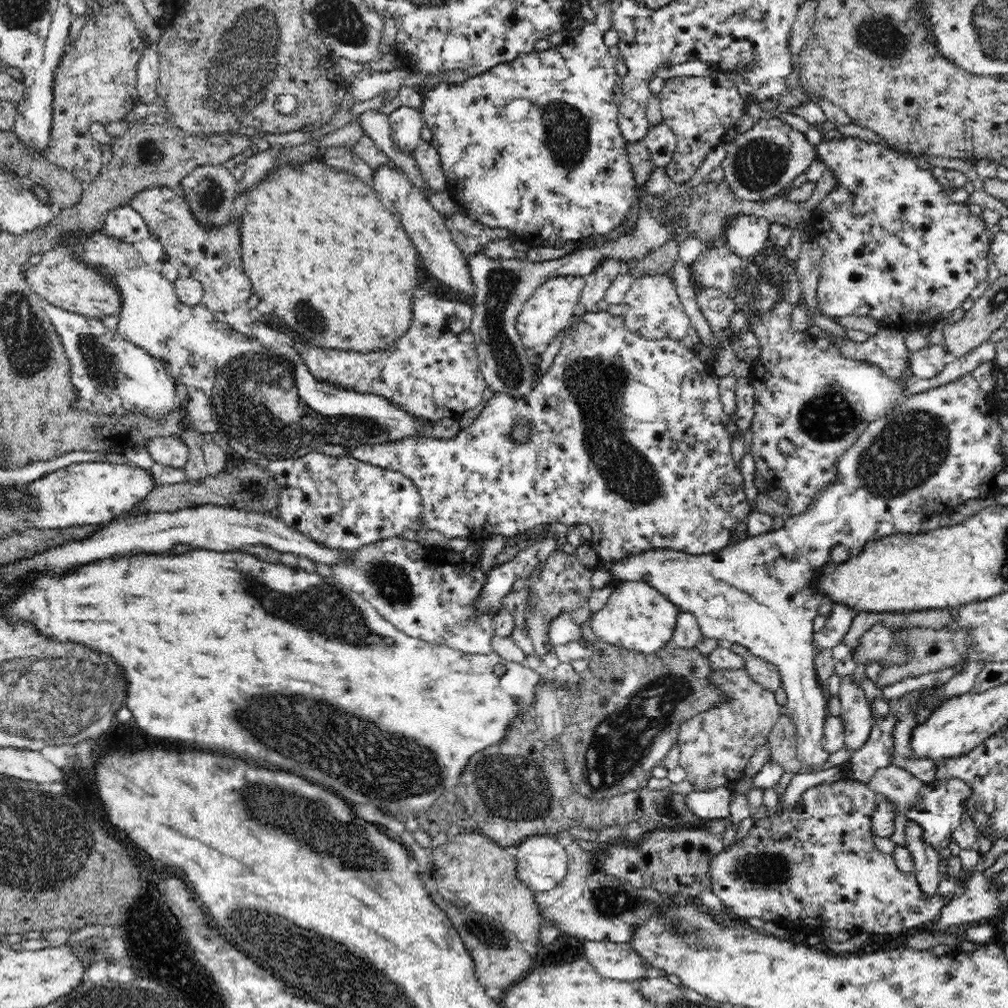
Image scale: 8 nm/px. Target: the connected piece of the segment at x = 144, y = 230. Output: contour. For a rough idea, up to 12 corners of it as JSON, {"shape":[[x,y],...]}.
{"shape":[[130,205],[112,210],[105,234],[127,244],[151,233]]}

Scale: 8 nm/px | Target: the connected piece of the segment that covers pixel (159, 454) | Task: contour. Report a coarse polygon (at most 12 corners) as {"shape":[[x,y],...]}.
{"shape":[[177,434],[152,439],[155,461],[184,469],[191,459],[188,441]]}

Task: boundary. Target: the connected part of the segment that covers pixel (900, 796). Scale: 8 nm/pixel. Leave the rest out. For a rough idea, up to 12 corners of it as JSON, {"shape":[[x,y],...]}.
{"shape":[[899,766],[878,768],[867,784],[879,799],[910,810],[923,785]]}

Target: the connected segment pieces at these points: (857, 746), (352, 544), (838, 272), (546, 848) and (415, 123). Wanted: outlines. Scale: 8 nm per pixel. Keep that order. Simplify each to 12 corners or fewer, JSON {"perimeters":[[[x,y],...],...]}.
{"perimeters":[[[854,674],[842,676],[840,718],[849,752],[862,750],[874,714]],[[319,452],[267,463],[280,519],[349,551],[419,532],[397,472]],[[819,146],[824,313],[906,334],[988,279],[986,223],[917,160]],[[552,835],[514,848],[520,877],[541,894],[566,884],[568,850]],[[390,114],[393,148],[408,159],[422,142],[422,114]]]}

